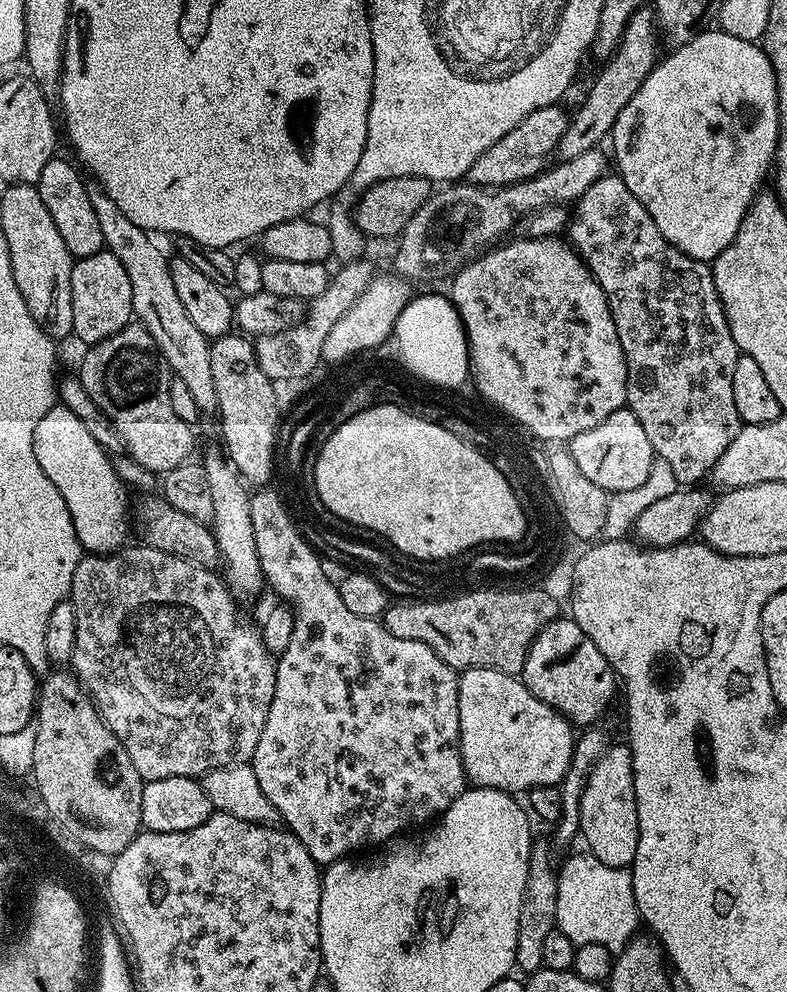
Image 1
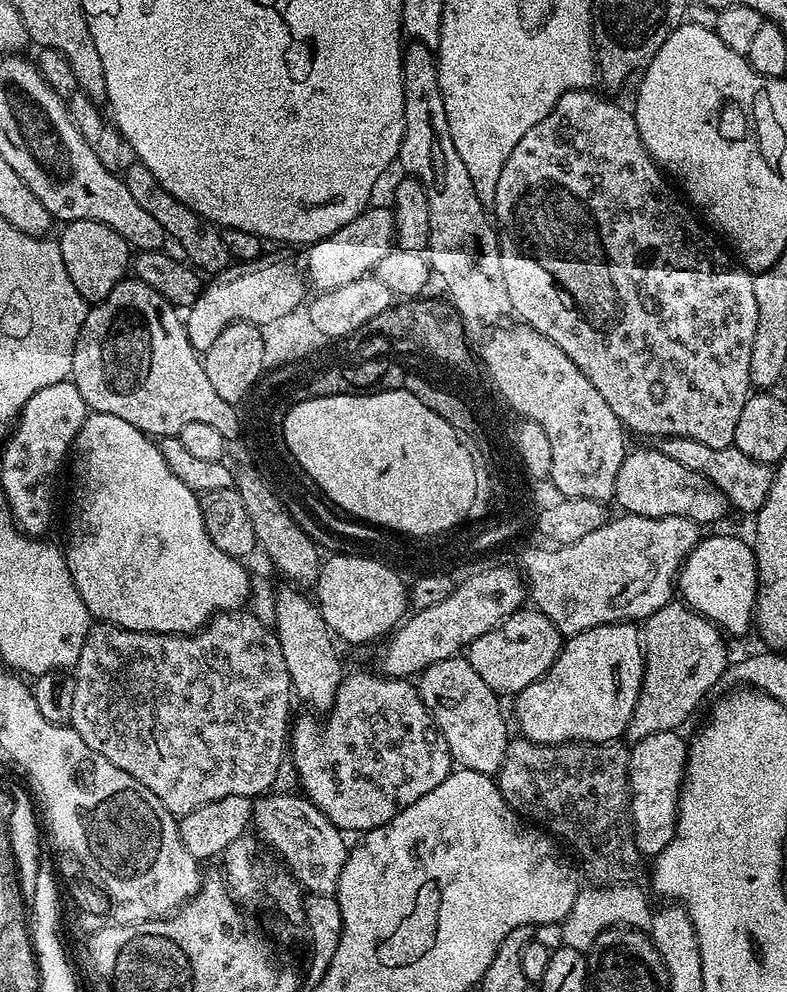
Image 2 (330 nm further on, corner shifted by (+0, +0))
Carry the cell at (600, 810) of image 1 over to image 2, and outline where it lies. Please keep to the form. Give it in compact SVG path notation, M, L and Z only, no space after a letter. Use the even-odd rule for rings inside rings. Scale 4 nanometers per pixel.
M679 731L650 734L635 741L628 754L628 790L632 834L641 857L654 858L674 838L676 811L680 801L680 787L684 781L684 767L688 764L688 744Z

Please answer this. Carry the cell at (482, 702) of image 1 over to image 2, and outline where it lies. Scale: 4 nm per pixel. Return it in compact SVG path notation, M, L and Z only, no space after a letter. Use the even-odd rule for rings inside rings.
M635 623L603 624L602 626L594 626L590 630L575 632L573 636L567 637L561 643L558 658L552 663L550 670L546 670L544 676L540 677L539 680L536 680L530 686L526 686L526 690L516 693L514 703L516 703L516 724L520 727L519 735L525 740L533 740L539 744L570 744L573 742L581 744L605 744L607 740L619 741L627 733L628 723L634 714L634 706L638 702L638 694L640 693L643 677L644 645L642 643L641 629Z

